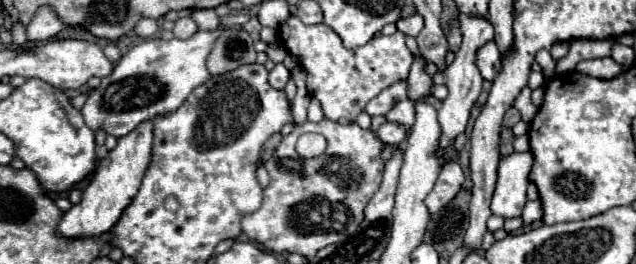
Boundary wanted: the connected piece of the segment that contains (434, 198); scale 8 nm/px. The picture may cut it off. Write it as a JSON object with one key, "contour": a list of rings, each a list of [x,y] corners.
{"contour":[[[446,162],[438,174],[438,180],[432,192],[426,196],[426,206],[430,214],[436,214],[442,206],[446,206],[460,190],[464,182],[464,174],[458,162]]]}

